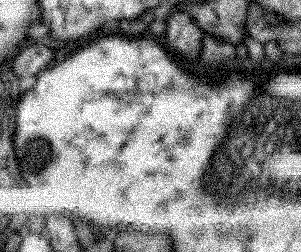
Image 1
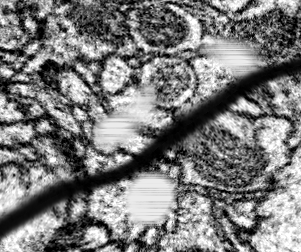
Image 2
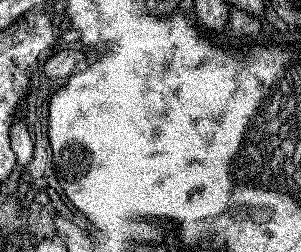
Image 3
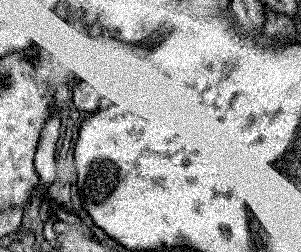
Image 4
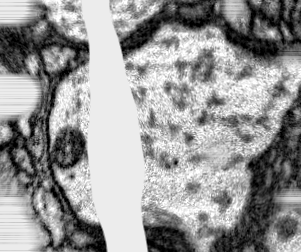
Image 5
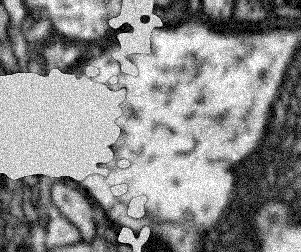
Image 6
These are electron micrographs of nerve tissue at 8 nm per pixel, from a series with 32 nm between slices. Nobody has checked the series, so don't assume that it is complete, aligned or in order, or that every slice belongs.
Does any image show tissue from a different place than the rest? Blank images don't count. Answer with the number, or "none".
2

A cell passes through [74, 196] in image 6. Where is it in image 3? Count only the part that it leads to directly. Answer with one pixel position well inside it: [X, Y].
[81, 250]

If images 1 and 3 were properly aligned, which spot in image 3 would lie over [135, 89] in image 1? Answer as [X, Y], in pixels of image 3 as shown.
[160, 70]

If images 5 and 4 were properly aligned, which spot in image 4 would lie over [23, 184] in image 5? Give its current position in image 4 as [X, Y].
[58, 232]

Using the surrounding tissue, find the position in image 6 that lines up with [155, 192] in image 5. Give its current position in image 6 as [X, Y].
[139, 189]

